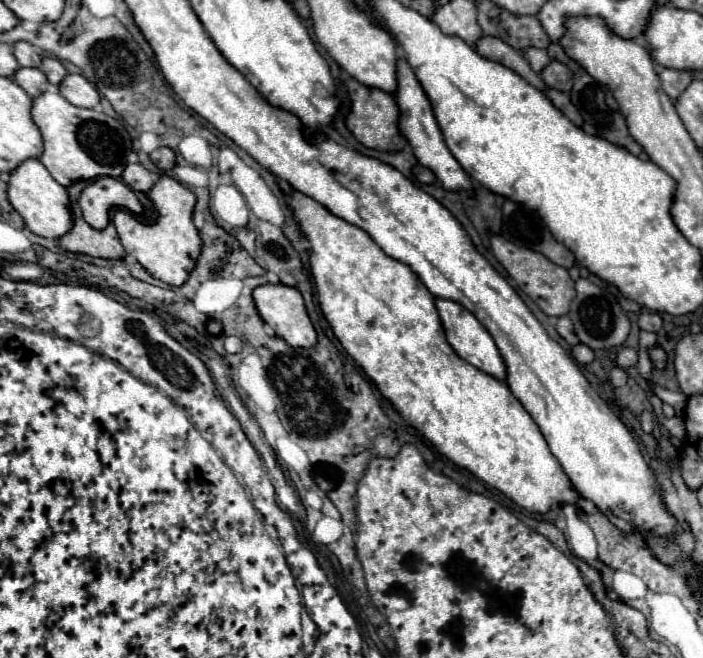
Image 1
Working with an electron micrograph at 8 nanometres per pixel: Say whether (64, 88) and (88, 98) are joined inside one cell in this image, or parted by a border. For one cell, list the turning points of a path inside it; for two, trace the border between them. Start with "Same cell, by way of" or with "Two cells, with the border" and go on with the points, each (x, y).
Same cell, by way of (76, 97)

